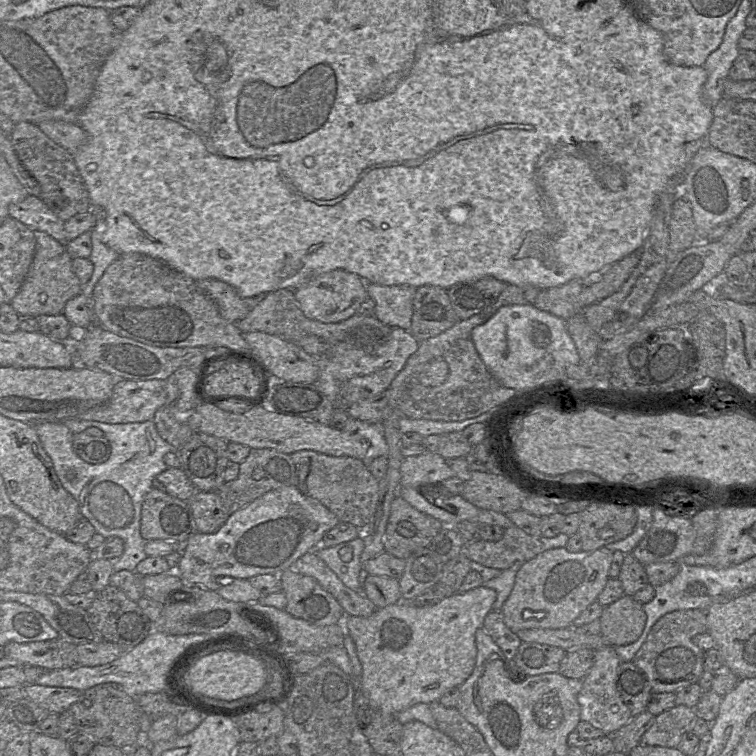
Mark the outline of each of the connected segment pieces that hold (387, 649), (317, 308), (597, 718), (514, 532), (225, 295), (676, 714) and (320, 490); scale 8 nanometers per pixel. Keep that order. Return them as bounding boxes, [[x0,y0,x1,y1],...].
[[344,585,497,714],[294,269,370,323],[578,645,633,735],[464,525,542,571],[196,278,259,323],[641,705,696,748],[291,450,379,532]]

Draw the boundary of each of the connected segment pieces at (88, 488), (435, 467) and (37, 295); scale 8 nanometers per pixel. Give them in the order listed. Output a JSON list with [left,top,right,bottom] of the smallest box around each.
[[30,418,174,572],[400,451,454,487],[10,231,82,317]]

